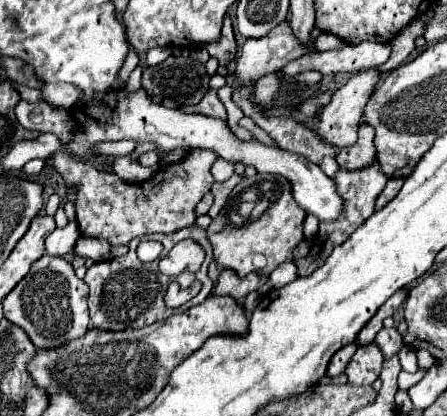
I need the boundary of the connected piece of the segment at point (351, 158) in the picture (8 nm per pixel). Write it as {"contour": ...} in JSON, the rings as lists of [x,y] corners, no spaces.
{"contour":[[[369,124],[359,126],[359,140],[355,146],[341,148],[337,154],[337,164],[345,170],[361,170],[375,162],[377,150],[373,146],[373,128]]]}

